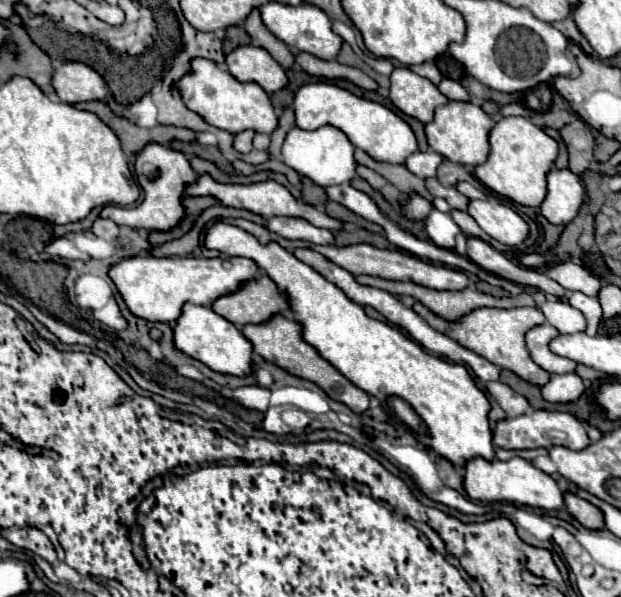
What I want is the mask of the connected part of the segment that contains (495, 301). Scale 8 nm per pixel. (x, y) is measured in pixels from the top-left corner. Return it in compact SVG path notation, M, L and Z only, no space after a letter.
M358 275L356 281L362 283L362 285L368 285L368 287L376 287L376 289L388 291L390 295L408 295L408 297L414 297L416 301L420 301L422 305L426 305L434 315L438 315L438 317L442 317L442 319L446 319L446 321L458 321L458 319L462 319L464 315L468 315L470 311L480 309L480 307L504 307L504 309L506 309L506 307L520 307L520 305L536 307L534 299L532 299L528 293L520 293L518 297L492 297L492 295L486 295L486 293L478 293L476 289L462 289L460 293L448 293L448 291L428 289L428 287L410 283L410 281L388 281L388 279L370 277L370 275Z

